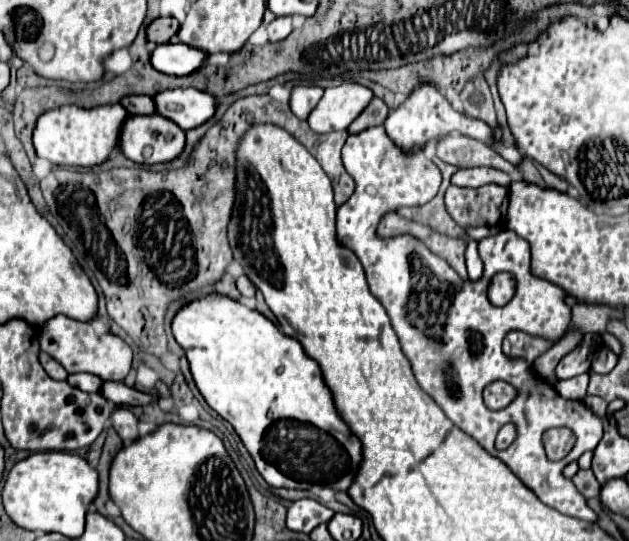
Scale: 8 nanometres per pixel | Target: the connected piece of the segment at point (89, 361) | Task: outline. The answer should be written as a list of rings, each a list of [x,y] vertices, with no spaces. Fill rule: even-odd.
[[[61,314],[49,318],[41,326],[39,344],[41,344],[41,352],[55,358],[69,374],[89,372],[89,374],[97,374],[103,380],[123,380],[131,370],[133,352],[119,336],[115,336],[113,332],[99,336],[89,322],[79,322]]]

